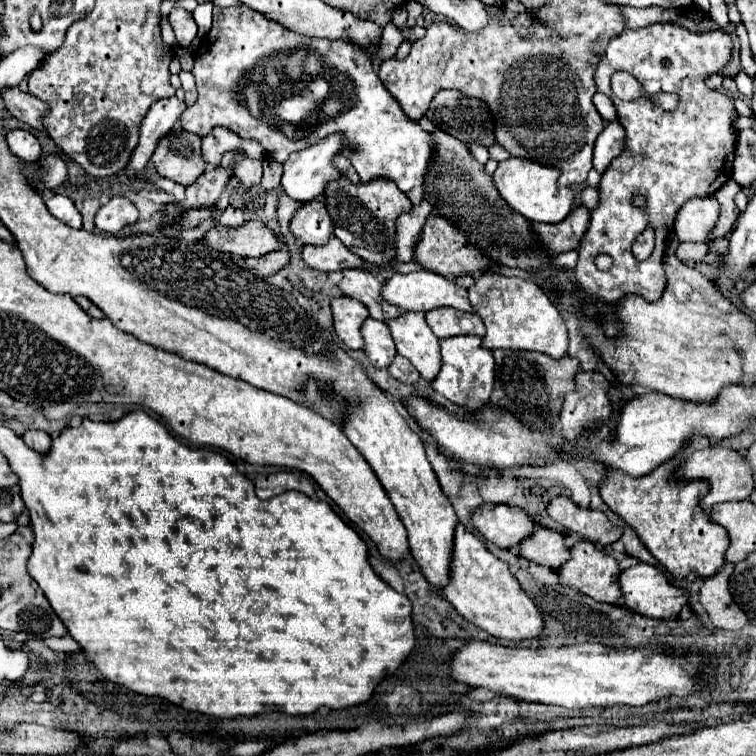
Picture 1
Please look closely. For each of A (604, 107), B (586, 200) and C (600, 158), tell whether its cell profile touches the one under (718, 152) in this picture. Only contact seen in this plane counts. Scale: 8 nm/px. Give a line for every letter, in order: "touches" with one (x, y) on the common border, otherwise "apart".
A: touches (611, 102)
B: touches (598, 198)
C: touches (624, 145)

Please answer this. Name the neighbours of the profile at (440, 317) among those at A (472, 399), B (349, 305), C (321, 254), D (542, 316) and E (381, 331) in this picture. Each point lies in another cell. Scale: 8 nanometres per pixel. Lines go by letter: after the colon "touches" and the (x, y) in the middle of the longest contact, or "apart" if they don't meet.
A: touches (461, 335)
B: apart
C: apart
D: touches (482, 321)
E: apart

